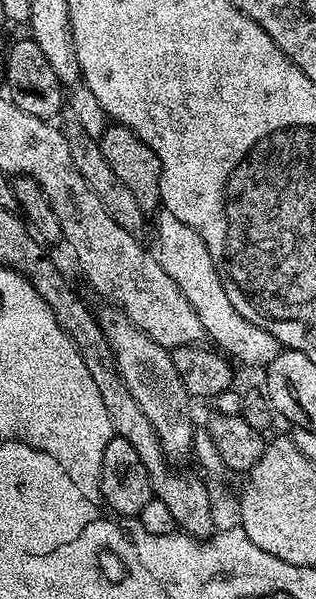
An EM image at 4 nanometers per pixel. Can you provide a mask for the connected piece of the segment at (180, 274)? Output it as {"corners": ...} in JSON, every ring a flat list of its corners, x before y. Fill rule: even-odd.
{"corners":[[158,211,155,219,157,219,157,240,161,243,159,259,163,270,171,274,171,280,191,302,192,308,203,324,206,337,210,341,213,340,214,342,211,342,232,359,237,358,247,366,267,368,282,352,281,343,274,335,267,333,267,330,255,326,253,322,247,322,231,306,231,300,223,290,222,280,215,270,215,262,211,262,211,250,207,250,203,238,199,238,199,234,195,234,195,230,187,226,187,222,179,222,179,218,175,218,175,214,170,212]]}

